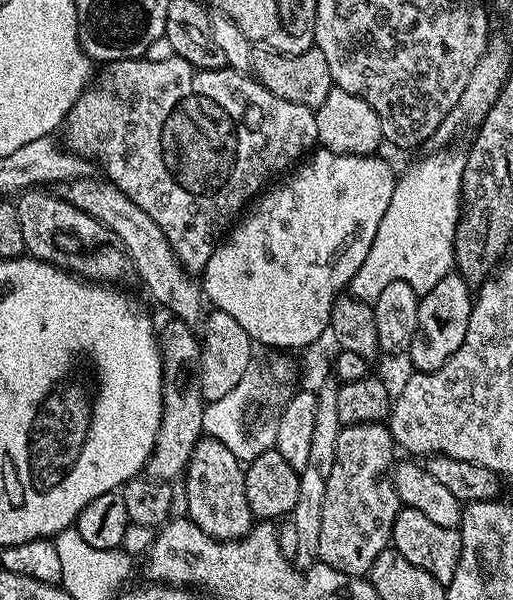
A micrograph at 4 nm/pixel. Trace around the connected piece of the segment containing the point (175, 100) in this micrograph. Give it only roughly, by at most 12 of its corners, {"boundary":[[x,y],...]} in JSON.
{"boundary":[[171,53],[106,64],[66,150],[202,273],[318,144],[312,108]]}

